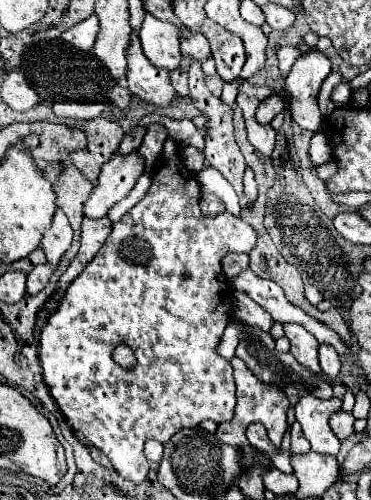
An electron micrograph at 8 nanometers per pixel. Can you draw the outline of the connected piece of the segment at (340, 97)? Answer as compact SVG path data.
M346 81L346 83L340 83L340 85L336 85L334 87L334 91L332 91L332 95L330 95L330 101L334 103L334 105L348 105L348 101L350 101L350 95L352 95L352 87L350 87L350 83Z

